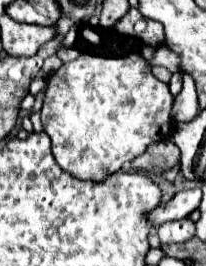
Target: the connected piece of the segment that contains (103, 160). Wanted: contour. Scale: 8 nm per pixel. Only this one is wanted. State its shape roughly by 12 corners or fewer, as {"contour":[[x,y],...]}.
{"contour":[[137,54],[49,76],[57,164],[105,180],[171,136],[173,94]]}

